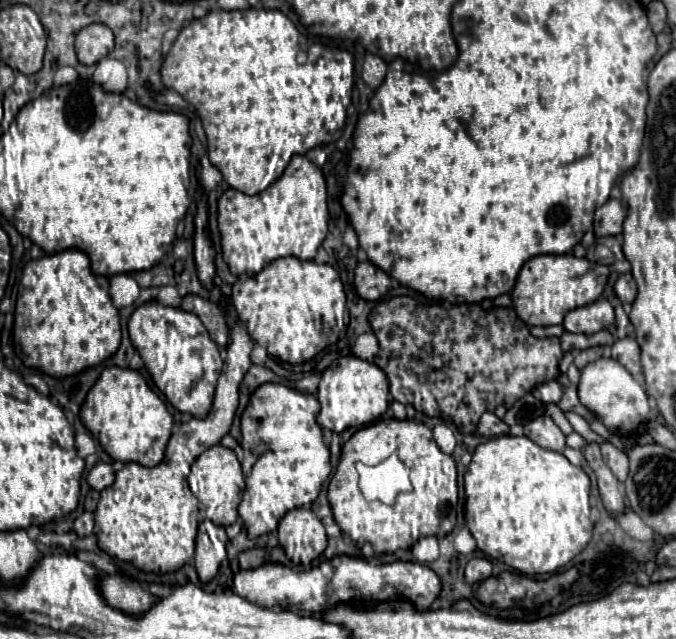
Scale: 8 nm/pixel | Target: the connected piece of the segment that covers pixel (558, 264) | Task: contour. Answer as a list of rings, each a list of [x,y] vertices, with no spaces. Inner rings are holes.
[[[541,254],[527,260],[517,276],[517,284],[511,292],[511,300],[517,316],[527,326],[551,326],[561,324],[563,316],[579,306],[591,304],[601,298],[609,280],[609,266],[589,262],[587,258],[575,258],[573,254]]]

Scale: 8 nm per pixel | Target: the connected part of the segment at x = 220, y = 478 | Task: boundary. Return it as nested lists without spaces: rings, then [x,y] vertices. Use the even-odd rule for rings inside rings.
[[[221,444],[211,446],[209,450],[205,450],[195,460],[187,480],[189,486],[191,486],[191,492],[197,496],[199,504],[201,504],[201,510],[203,510],[205,518],[209,518],[217,526],[229,526],[237,520],[237,506],[241,502],[245,478],[243,478],[241,464],[239,464],[233,450],[229,450]]]

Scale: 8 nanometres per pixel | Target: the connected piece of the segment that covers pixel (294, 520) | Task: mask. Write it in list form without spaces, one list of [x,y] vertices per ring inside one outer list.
[[[311,508],[289,510],[279,520],[277,532],[287,558],[303,568],[311,568],[311,560],[321,556],[327,546],[325,528]]]

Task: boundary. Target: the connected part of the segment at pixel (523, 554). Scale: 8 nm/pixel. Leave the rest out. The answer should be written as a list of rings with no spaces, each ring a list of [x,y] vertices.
[[[499,436],[499,438],[491,438],[483,444],[477,446],[471,464],[467,466],[467,472],[464,475],[464,489],[465,489],[465,526],[469,528],[469,532],[473,534],[477,548],[487,554],[493,560],[501,560],[507,566],[533,576],[533,574],[547,574],[547,572],[555,572],[557,568],[565,566],[569,560],[573,560],[591,540],[591,518],[589,518],[589,476],[583,472],[581,466],[573,466],[563,454],[553,452],[553,450],[543,450],[541,446],[537,446],[535,442],[531,442],[527,436]]]

